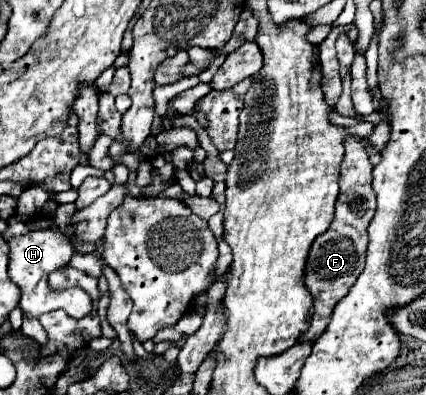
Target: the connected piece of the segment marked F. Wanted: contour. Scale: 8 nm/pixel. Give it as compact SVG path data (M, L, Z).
M357 140L345 142L345 158L341 162L339 186L341 194L335 204L335 218L327 232L319 234L311 244L303 282L313 296L313 316L307 332L301 334L299 342L313 342L325 332L335 304L349 292L357 276L365 266L365 248L367 248L367 226L375 214L375 194L371 190L371 162L367 152Z

